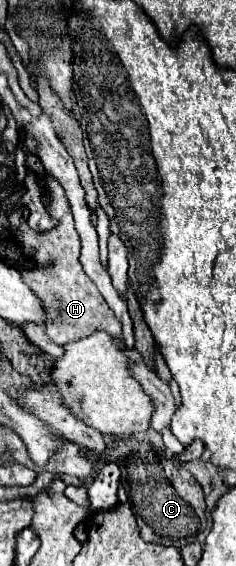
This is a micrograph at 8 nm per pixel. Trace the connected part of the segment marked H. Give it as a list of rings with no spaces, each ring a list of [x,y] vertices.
[[[52,176],[44,178],[44,186],[48,188],[48,194],[44,194],[42,202],[48,208],[48,214],[52,218],[56,218],[60,224],[54,230],[40,234],[40,232],[34,232],[26,222],[22,222],[20,234],[16,238],[22,242],[24,254],[30,256],[38,264],[36,270],[24,270],[22,278],[34,290],[34,294],[38,298],[42,298],[42,302],[44,302],[44,308],[48,314],[48,320],[44,326],[46,334],[52,338],[52,342],[56,342],[60,346],[86,338],[96,330],[106,330],[112,336],[120,338],[122,324],[118,324],[118,318],[114,316],[114,312],[110,312],[106,300],[102,300],[100,292],[94,288],[92,280],[86,276],[86,272],[82,270],[82,264],[78,260],[80,238],[76,234],[64,190]]]

